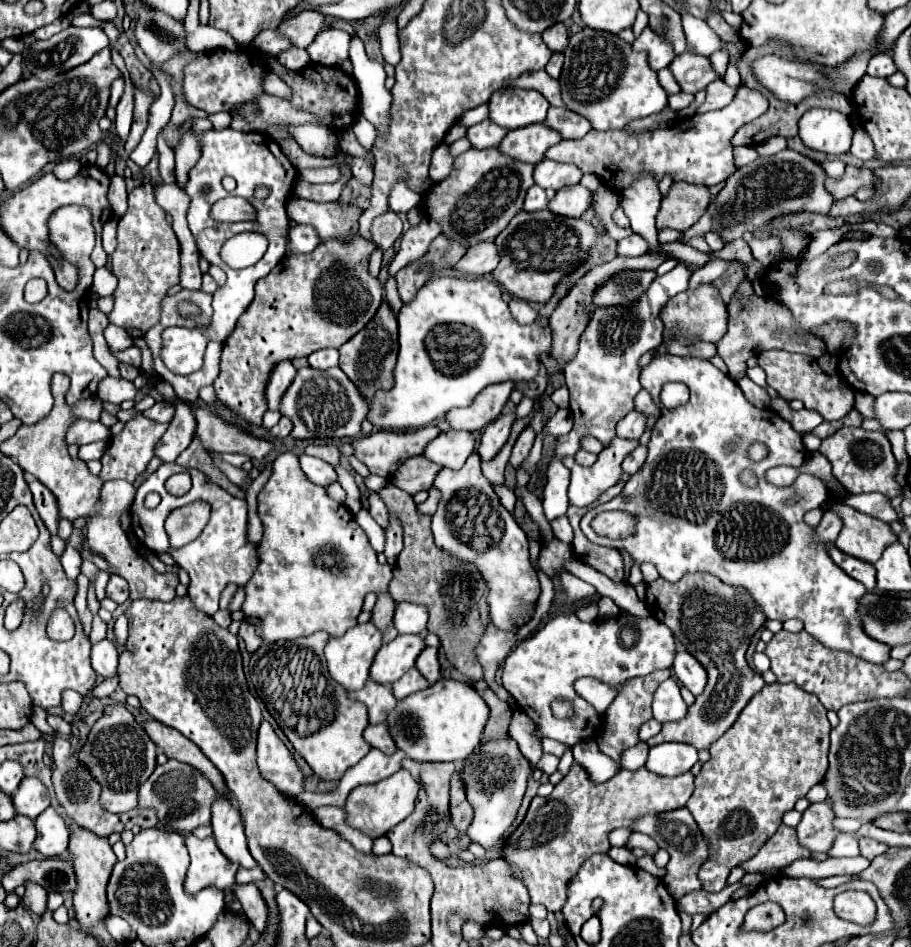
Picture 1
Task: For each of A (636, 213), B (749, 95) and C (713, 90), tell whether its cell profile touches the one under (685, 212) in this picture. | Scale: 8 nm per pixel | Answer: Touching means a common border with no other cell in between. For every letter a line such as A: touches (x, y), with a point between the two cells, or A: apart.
A: touches (657, 214)
B: touches (691, 183)
C: apart

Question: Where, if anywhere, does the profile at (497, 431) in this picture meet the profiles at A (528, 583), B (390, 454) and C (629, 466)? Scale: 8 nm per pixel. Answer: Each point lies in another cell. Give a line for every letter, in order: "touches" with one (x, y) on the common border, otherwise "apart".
A: touches (479, 455)
B: apart
C: apart

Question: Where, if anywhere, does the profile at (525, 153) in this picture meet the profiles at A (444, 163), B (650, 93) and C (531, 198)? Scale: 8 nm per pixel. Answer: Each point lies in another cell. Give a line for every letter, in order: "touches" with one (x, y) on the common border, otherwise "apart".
A: apart
B: apart
C: apart

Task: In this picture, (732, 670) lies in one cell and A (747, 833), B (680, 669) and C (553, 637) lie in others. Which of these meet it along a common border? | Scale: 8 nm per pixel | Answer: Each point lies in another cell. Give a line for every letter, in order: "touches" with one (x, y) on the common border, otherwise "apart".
A: touches (738, 716)
B: touches (703, 669)
C: touches (665, 625)

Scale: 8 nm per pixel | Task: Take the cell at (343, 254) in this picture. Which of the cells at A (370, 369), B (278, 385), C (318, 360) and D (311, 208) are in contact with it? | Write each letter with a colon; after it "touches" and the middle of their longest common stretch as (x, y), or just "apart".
A: touches (363, 326)
B: touches (268, 381)
C: touches (322, 349)
D: touches (340, 240)

